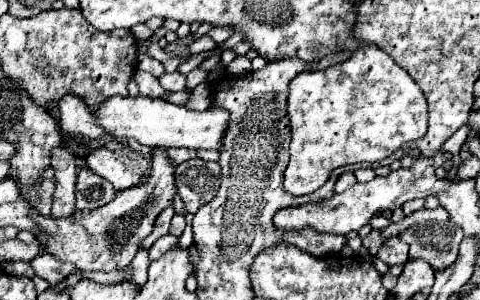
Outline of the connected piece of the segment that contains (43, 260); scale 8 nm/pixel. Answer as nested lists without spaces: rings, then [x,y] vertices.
[[[40,254],[32,260],[32,268],[36,270],[36,274],[40,278],[44,278],[48,284],[58,284],[62,280],[66,280],[72,274],[80,274],[80,268],[72,266],[72,264],[64,264],[58,258],[50,256],[50,254]]]

